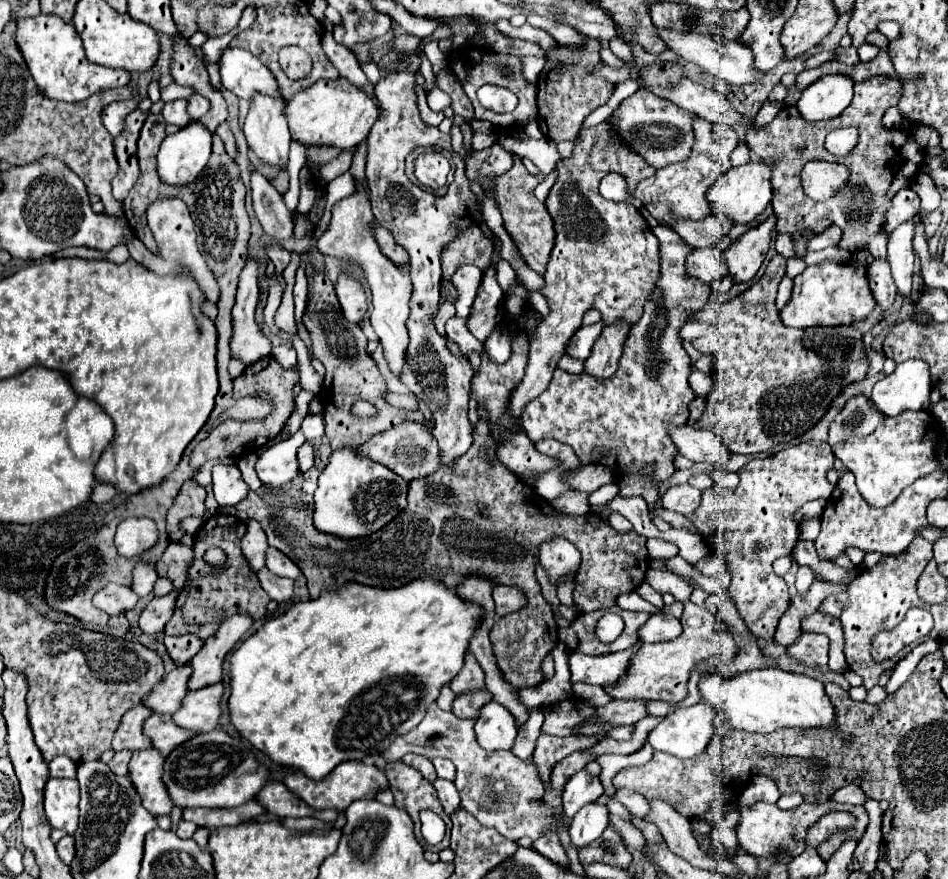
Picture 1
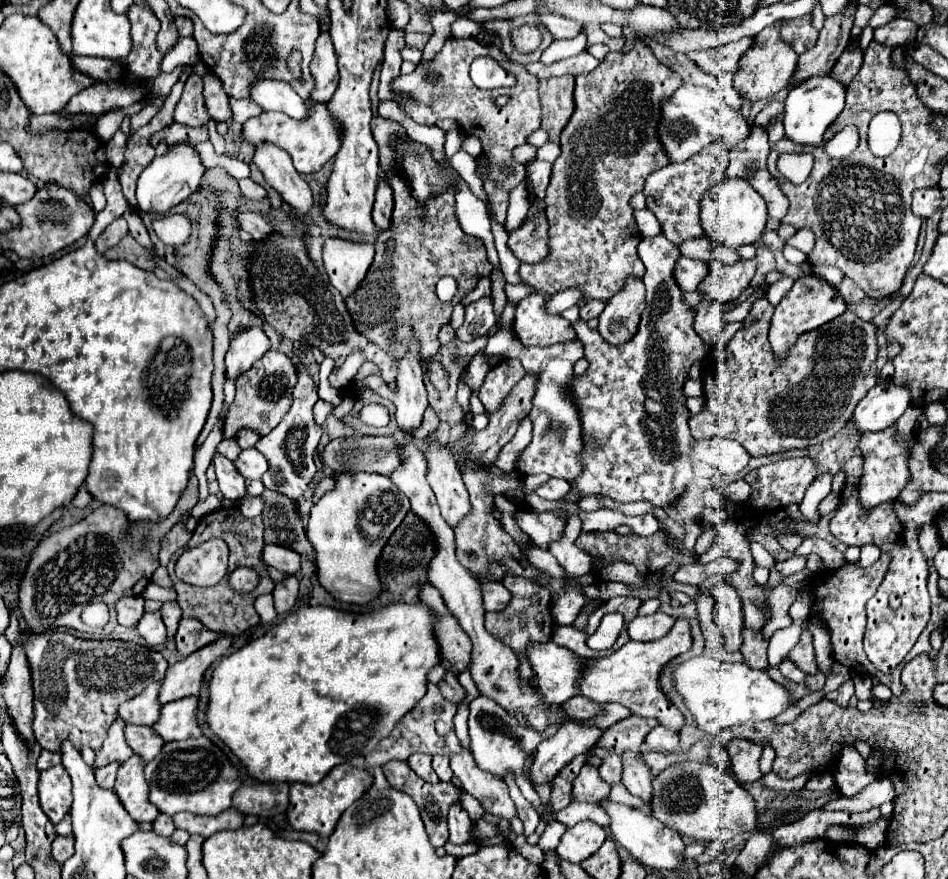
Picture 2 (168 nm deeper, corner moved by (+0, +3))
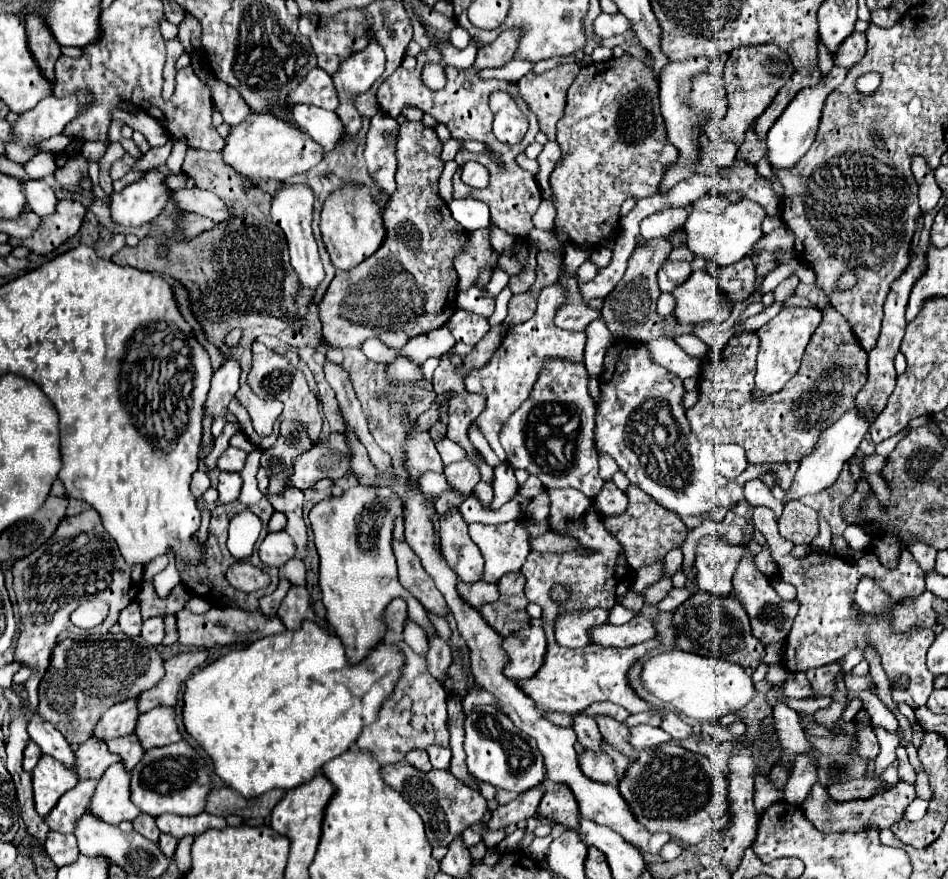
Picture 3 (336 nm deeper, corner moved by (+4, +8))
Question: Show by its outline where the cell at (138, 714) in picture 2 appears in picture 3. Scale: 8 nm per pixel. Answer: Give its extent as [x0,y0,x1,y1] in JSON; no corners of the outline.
[93,698,137,740]

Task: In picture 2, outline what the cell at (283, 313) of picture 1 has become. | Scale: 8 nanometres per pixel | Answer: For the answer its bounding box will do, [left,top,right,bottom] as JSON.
[255,361,321,501]

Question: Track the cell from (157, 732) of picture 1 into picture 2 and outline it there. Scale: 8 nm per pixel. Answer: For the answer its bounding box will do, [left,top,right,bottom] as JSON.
[125,725,165,761]

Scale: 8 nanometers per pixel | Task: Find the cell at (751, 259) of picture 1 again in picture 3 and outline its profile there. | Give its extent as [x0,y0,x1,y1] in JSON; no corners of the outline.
[671,270,731,326]

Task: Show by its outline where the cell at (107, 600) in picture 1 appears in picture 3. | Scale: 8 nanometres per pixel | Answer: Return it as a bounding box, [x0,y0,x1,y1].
[119,604,141,638]

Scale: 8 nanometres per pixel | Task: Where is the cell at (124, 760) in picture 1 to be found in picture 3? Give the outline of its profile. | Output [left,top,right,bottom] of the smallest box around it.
[45,780,97,834]

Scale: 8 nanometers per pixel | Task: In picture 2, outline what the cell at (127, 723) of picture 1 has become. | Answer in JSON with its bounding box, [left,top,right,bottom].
[95,719,133,767]

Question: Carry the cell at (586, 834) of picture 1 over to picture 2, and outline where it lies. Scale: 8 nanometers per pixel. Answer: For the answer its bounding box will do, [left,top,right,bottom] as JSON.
[555,821,607,863]

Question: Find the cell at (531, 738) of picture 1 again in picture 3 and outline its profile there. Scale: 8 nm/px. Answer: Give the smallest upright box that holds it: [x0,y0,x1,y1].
[503,626,547,678]

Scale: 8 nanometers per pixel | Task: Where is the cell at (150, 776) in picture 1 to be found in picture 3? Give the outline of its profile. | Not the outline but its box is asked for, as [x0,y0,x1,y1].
[89,762,139,826]

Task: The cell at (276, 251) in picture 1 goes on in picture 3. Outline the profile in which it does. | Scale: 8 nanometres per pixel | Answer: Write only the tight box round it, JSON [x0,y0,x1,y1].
[171,188,225,222]

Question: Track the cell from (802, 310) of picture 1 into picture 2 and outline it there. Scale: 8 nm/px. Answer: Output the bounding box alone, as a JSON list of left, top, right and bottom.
[769,275,847,357]

